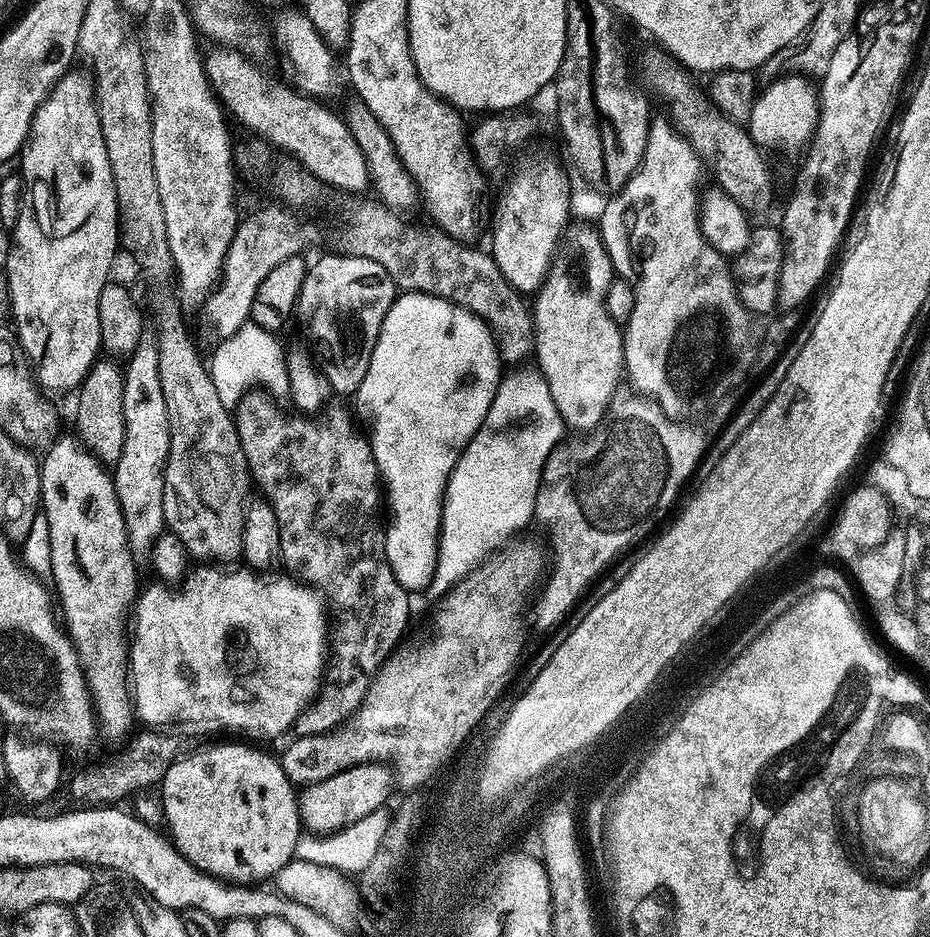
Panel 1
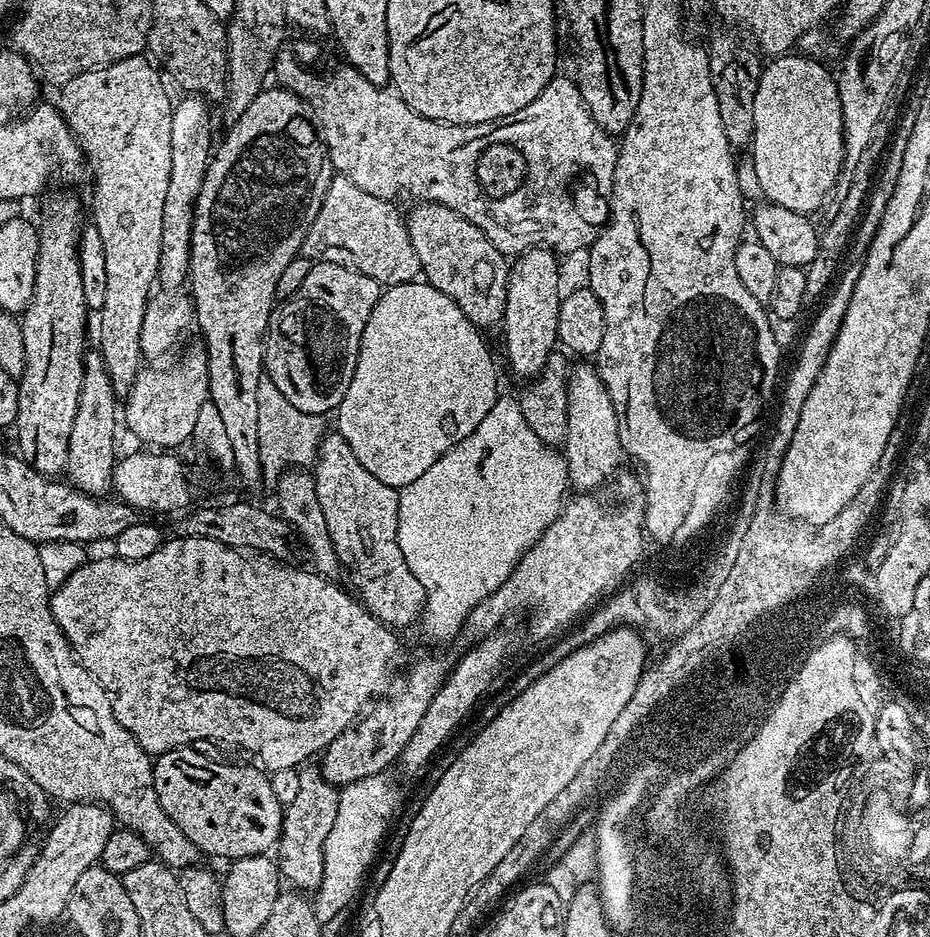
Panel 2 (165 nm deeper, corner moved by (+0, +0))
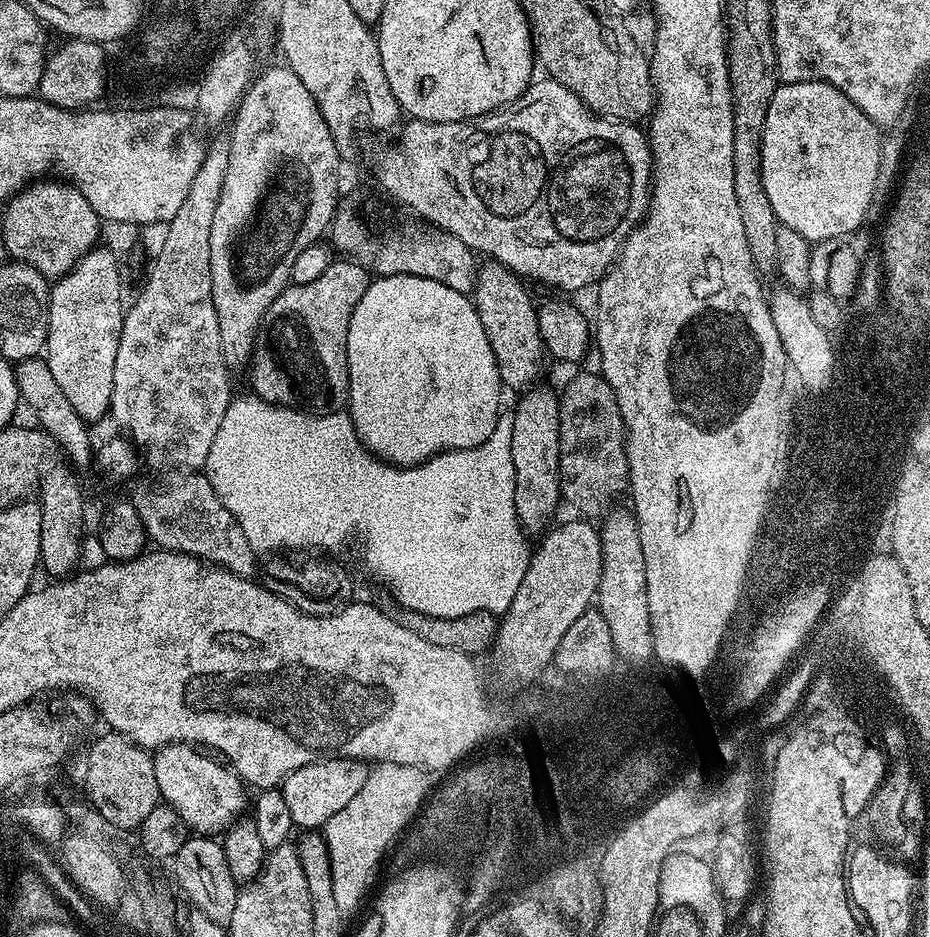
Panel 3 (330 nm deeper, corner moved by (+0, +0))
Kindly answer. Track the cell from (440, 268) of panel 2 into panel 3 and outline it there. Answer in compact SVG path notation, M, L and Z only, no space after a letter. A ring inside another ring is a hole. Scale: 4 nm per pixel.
M495 262L481 263L478 268L478 283L474 289L474 303L476 313L482 322L482 330L486 330L486 338L490 342L490 350L494 350L494 362L498 366L501 385L505 389L520 388L519 390L528 390L533 387L532 384L540 376L540 367L546 361L544 343L538 330L538 311L537 305L532 305L532 300L528 297L528 292L524 289L525 281L517 276L515 272L510 271L505 264Z

